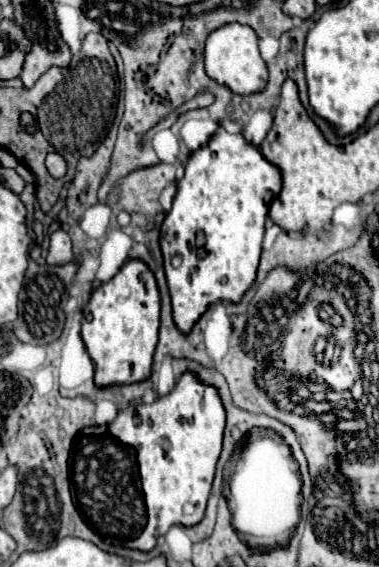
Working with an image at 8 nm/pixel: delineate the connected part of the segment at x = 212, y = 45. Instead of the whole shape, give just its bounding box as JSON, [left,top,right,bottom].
[205,24,267,96]

